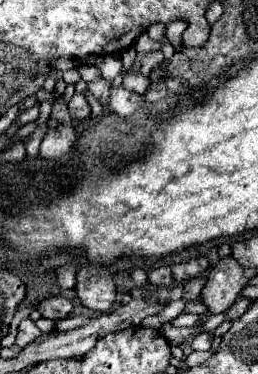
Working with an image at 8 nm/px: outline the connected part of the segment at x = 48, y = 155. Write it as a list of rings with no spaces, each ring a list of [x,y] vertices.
[[[58,123],[58,127],[46,131],[42,145],[40,145],[40,157],[42,159],[58,159],[70,151],[74,141],[76,141],[74,127],[68,123]]]

